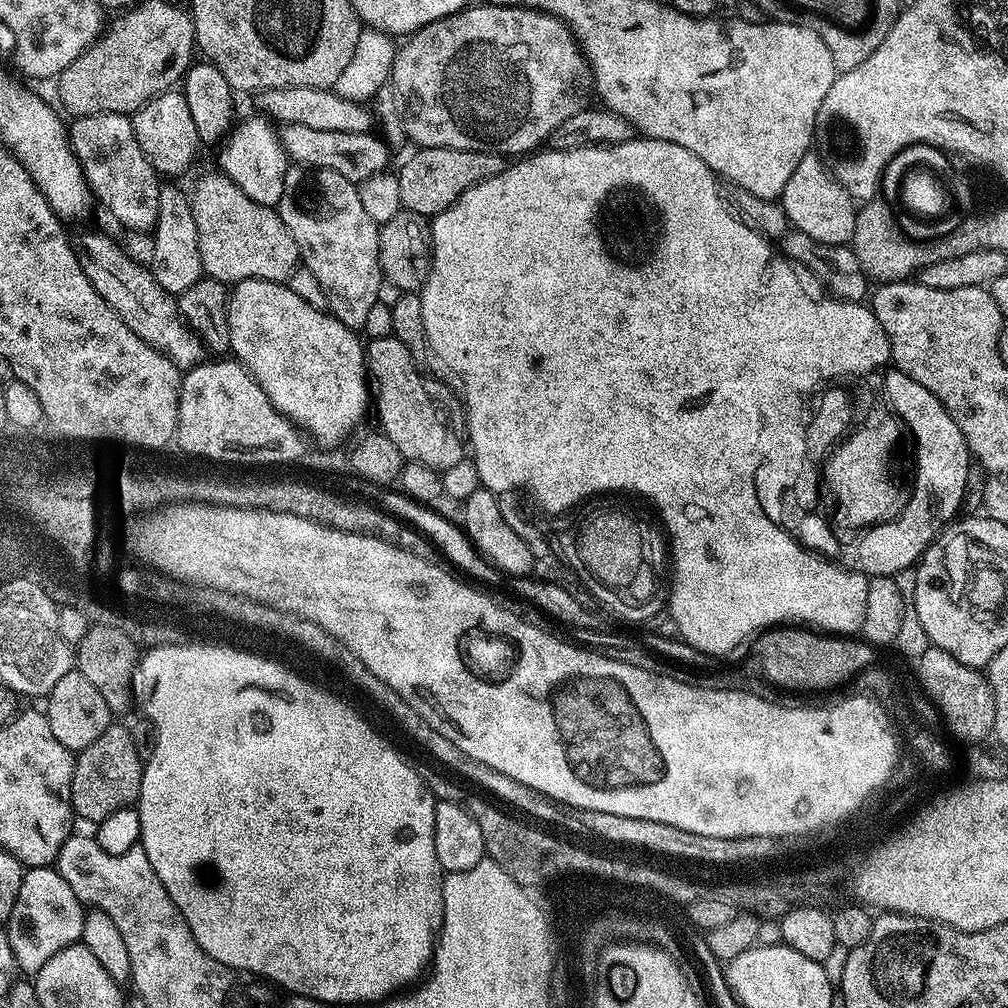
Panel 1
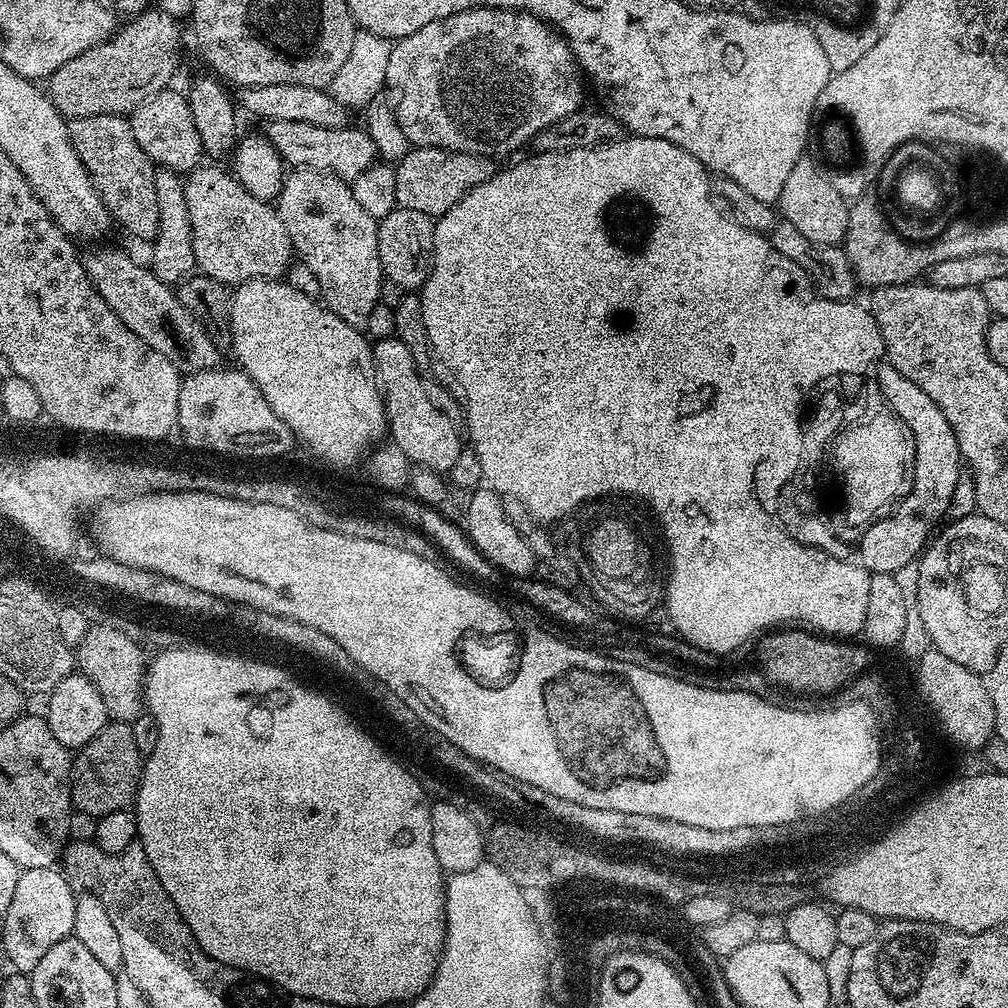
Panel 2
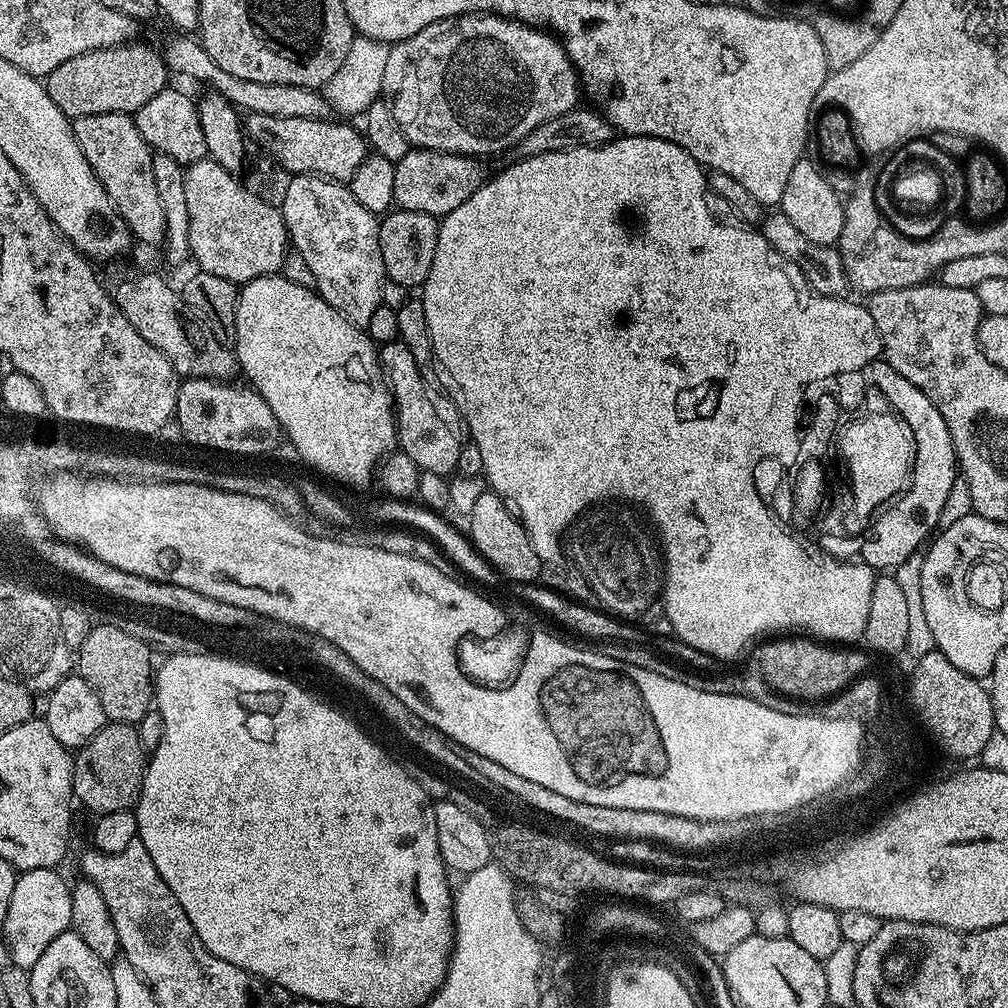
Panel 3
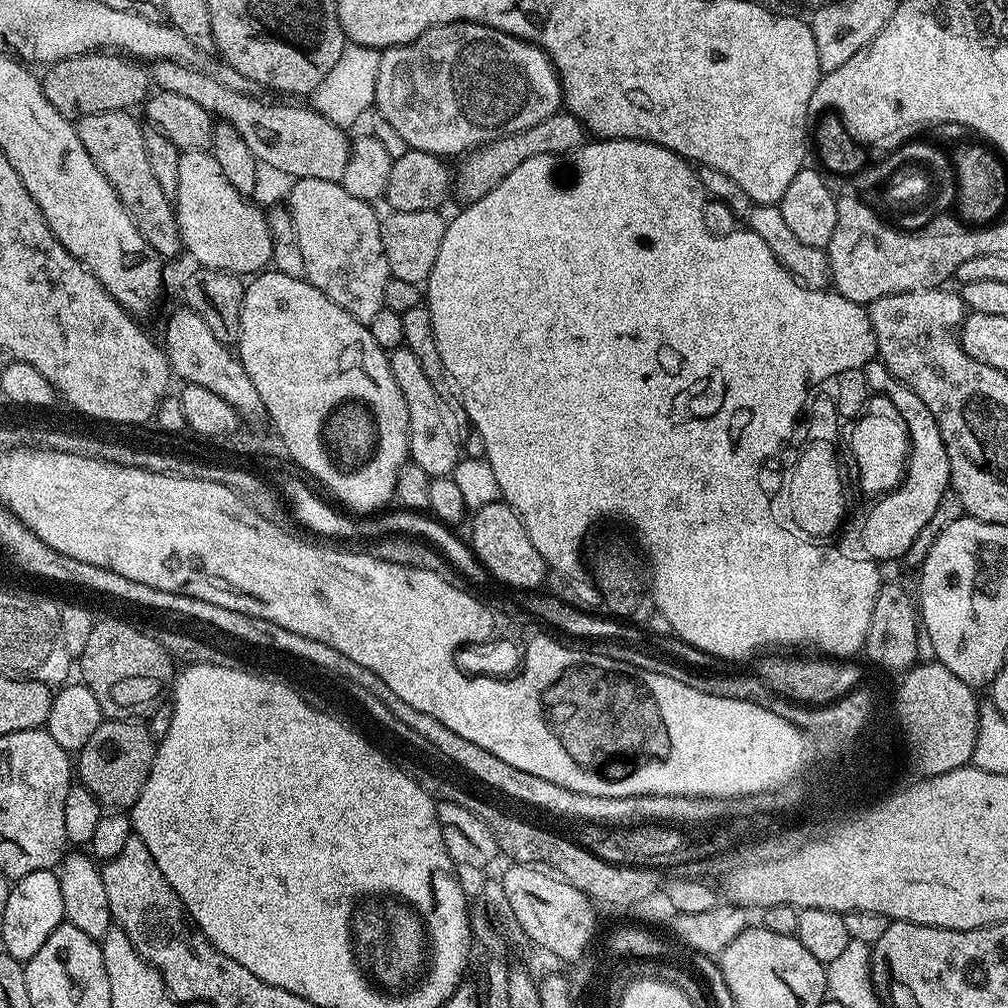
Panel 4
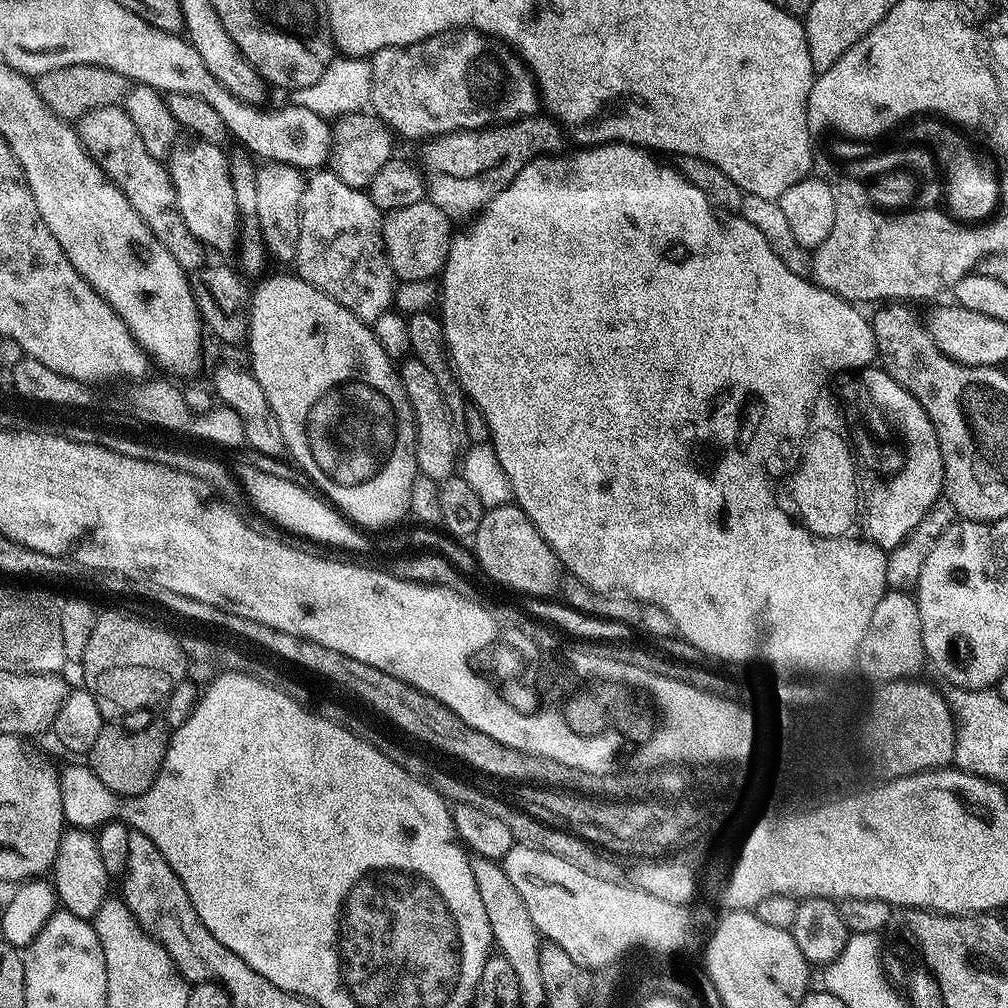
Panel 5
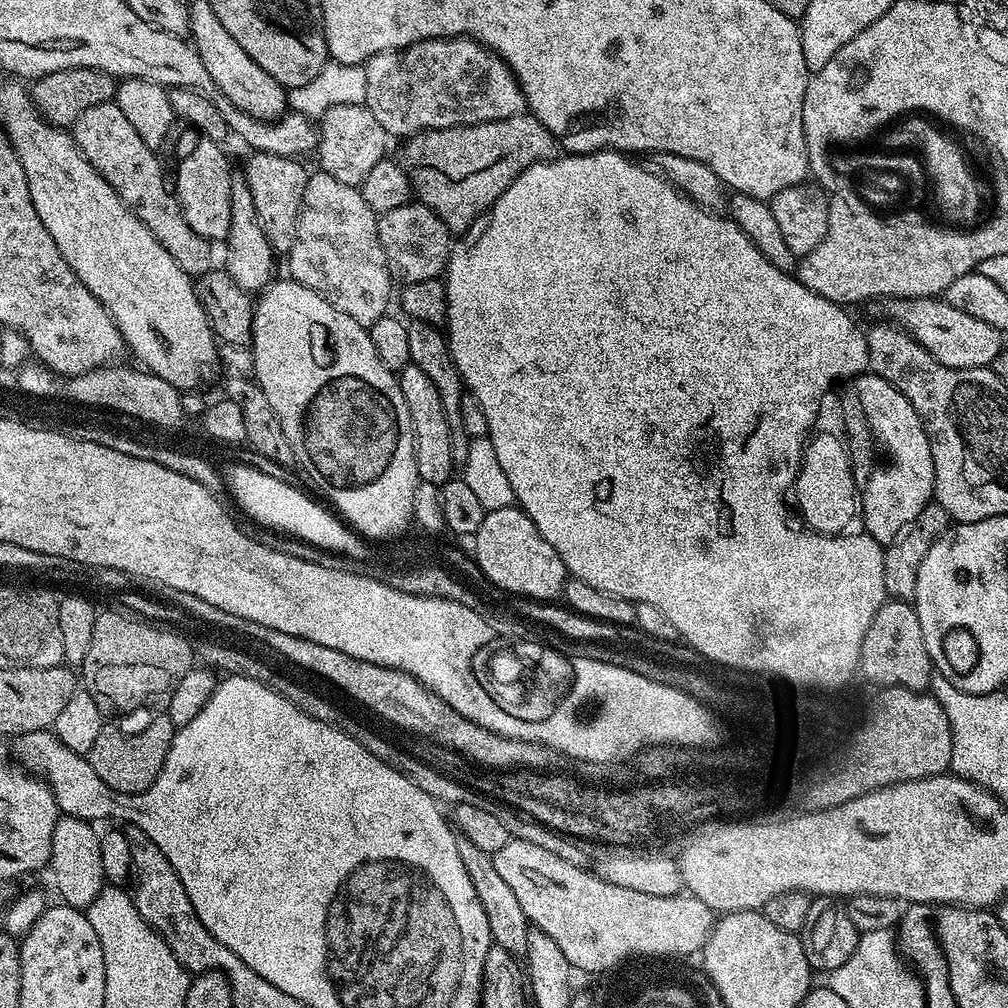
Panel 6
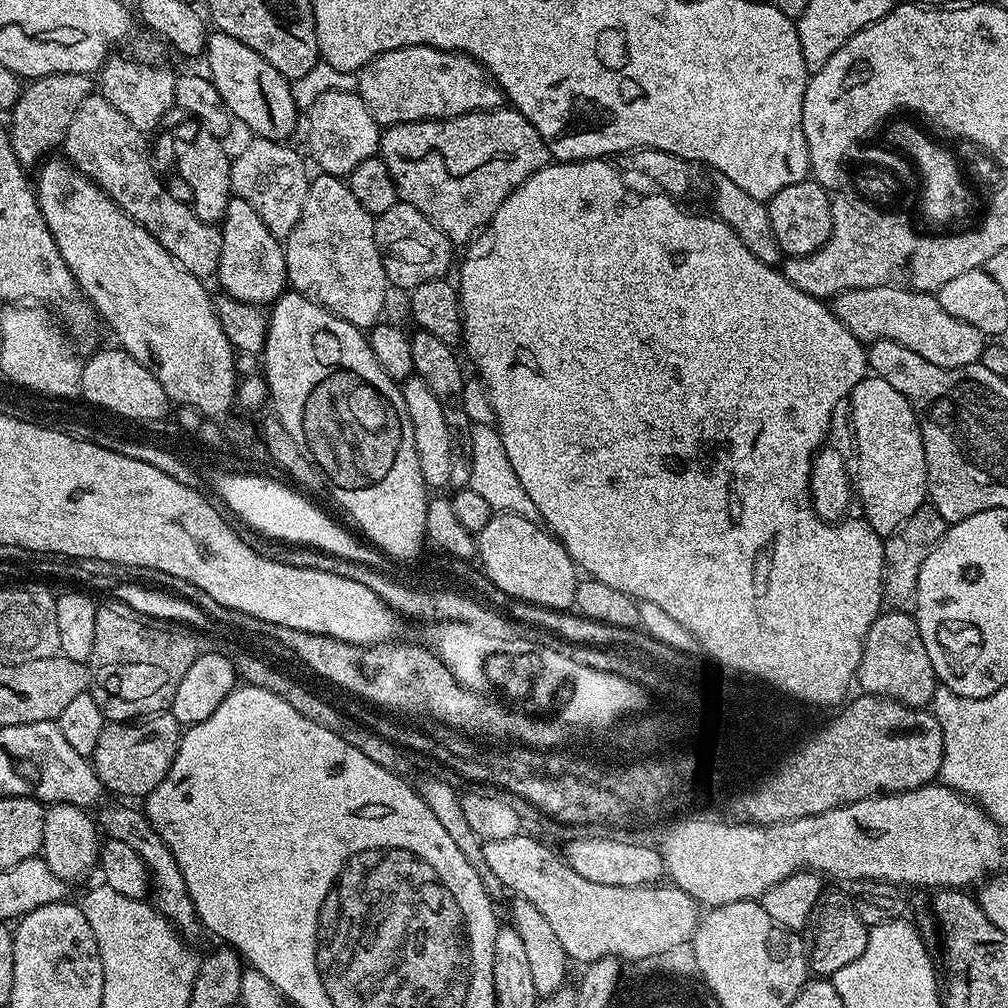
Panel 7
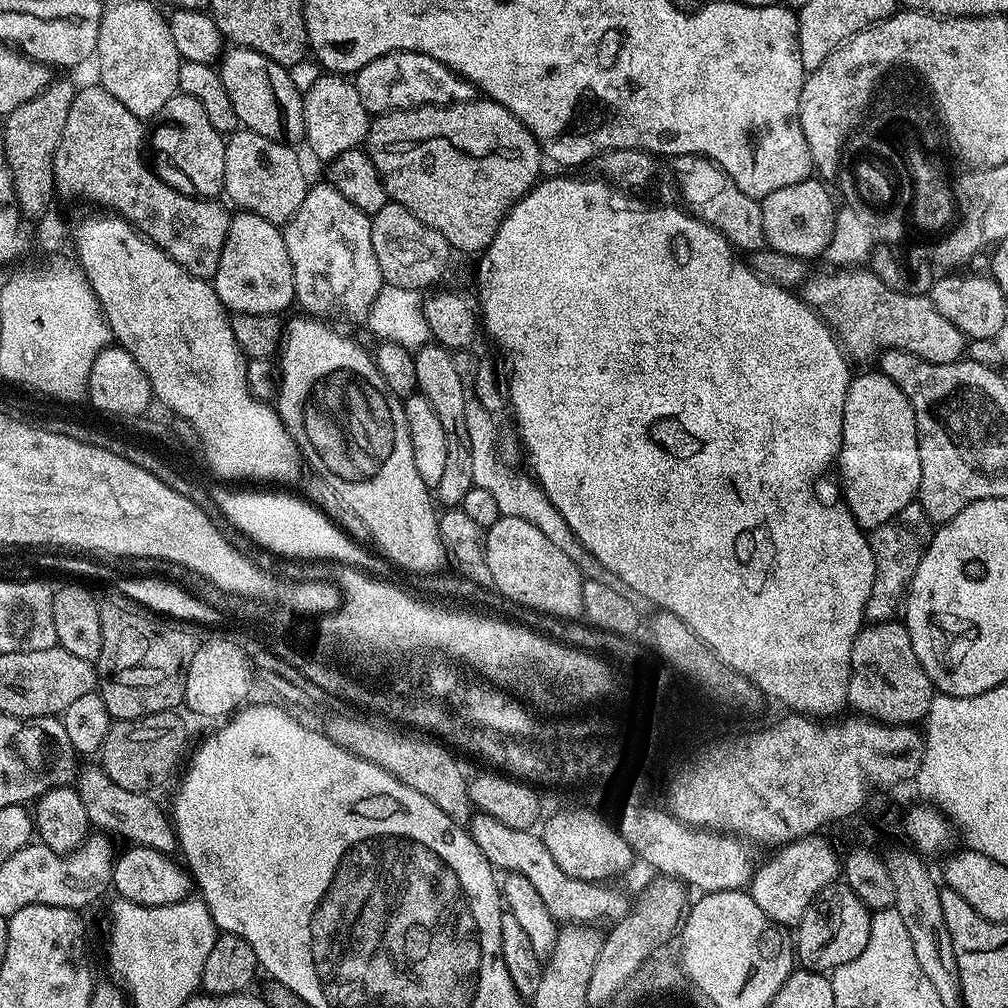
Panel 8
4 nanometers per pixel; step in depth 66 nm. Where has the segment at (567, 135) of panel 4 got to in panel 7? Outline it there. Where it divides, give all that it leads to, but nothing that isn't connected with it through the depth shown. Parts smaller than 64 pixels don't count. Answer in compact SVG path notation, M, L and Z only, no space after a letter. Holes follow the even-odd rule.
M501 106L489 112L471 112L445 120L389 124L380 137L378 155L390 170L397 197L418 209L456 246L467 245L492 221L498 206L506 202L509 194L522 186L526 178L542 170L550 160L546 142L542 142L542 134L538 134L527 118L511 106Z

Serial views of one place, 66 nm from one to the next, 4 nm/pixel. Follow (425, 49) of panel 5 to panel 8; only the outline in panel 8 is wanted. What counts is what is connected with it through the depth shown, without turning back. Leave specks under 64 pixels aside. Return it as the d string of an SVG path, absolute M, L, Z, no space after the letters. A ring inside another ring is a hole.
M387 52L384 56L374 58L374 62L362 66L355 73L354 83L358 98L362 98L362 106L366 106L369 114L461 104L474 96L474 85L468 79L421 52Z

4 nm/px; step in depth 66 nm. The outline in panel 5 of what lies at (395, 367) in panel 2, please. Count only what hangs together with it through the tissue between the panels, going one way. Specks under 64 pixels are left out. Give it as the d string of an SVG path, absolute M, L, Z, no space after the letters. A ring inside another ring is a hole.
M415 358L399 361L398 371L416 419L416 466L419 475L434 478L438 482L457 475L456 436L458 440L458 432L452 426L452 417L448 414L444 395L440 392L434 374L430 374L430 369L421 360Z

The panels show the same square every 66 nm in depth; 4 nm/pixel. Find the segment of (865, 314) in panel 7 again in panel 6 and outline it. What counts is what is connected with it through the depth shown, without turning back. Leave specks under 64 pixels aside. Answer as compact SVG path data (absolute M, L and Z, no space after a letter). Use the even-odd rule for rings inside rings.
M923 296L917 300L896 300L892 312L895 319L903 324L912 337L924 347L927 352L942 366L951 368L987 368L1002 350L1000 344L1001 329L982 322L979 318L970 318L970 314L963 313L954 306L950 306L947 299Z

